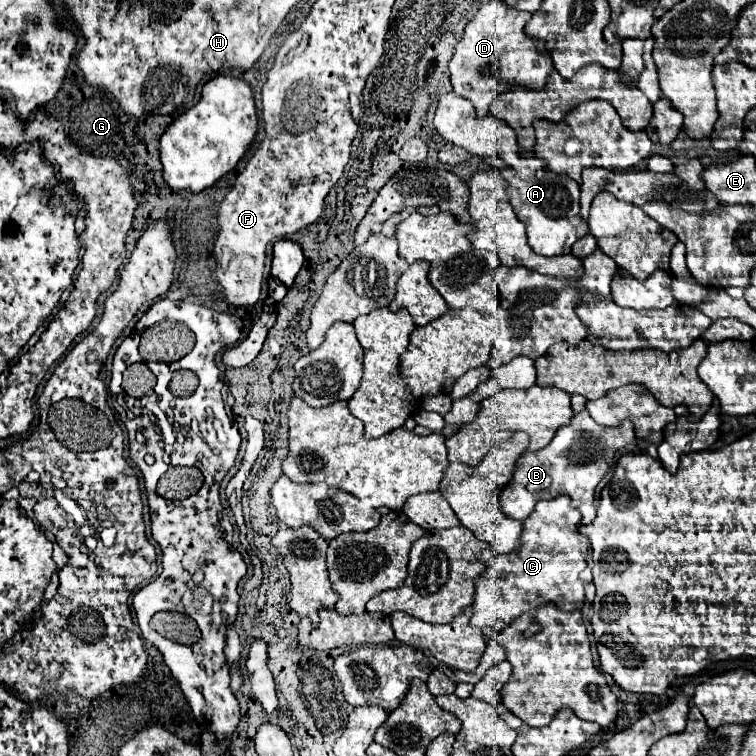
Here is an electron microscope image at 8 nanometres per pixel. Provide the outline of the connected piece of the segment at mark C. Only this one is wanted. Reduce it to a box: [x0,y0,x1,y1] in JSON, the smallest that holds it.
[472,495,590,635]

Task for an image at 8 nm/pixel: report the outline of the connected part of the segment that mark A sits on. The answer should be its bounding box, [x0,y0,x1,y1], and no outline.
[500,157,588,257]

